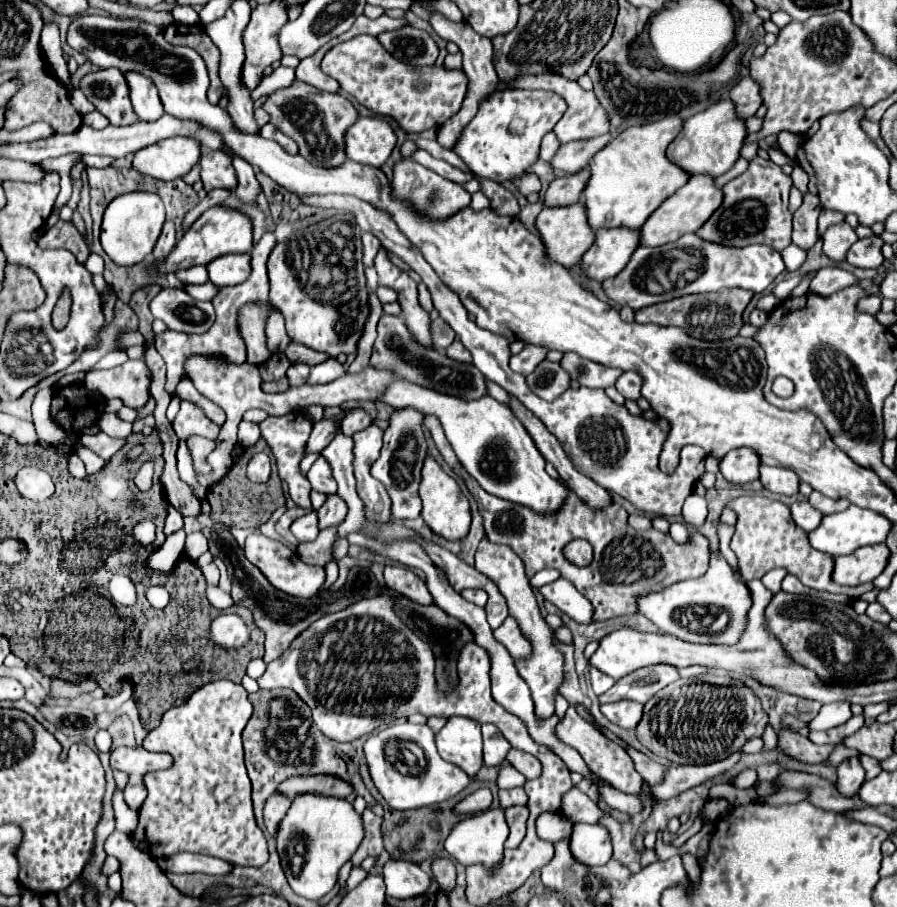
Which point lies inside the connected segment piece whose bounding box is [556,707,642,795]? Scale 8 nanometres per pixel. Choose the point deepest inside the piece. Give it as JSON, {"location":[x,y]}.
{"location":[607,759]}

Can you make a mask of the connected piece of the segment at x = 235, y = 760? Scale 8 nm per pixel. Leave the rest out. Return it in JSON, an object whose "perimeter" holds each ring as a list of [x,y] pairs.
{"perimeter":[[[210,681],[200,687],[186,703],[164,713],[162,723],[146,735],[143,748],[152,752],[170,753],[174,757],[174,767],[168,771],[149,772],[148,797],[138,811],[138,825],[134,832],[136,847],[150,853],[154,859],[190,851],[218,857],[232,865],[260,867],[268,861],[266,837],[258,829],[252,813],[250,779],[244,767],[242,731],[250,715],[252,705],[248,701],[248,693],[242,685],[232,681]]]}

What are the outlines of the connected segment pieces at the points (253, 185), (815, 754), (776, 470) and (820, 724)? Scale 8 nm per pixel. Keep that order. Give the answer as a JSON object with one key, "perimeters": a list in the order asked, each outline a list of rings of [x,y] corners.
{"perimeters":[[[[232,155],[232,163],[234,163],[236,175],[238,175],[238,187],[236,187],[234,193],[242,201],[254,203],[256,197],[258,197],[258,193],[260,193],[260,183],[256,181],[252,165],[248,165],[248,161],[244,161],[242,157],[236,157],[236,155]]],[[[782,731],[778,747],[804,763],[820,763],[834,749],[834,745],[814,745],[808,737],[798,735],[796,731]]],[[[760,465],[760,481],[768,491],[780,495],[796,495],[800,487],[800,479],[796,477],[796,473],[780,467]]],[[[846,701],[828,703],[828,705],[822,705],[820,713],[808,723],[808,729],[810,731],[828,731],[832,727],[846,723],[850,717],[852,717],[850,703],[846,703]]]]}

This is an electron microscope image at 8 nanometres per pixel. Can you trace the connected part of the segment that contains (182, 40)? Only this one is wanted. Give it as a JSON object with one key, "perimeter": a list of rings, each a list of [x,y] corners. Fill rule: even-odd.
{"perimeter":[[[170,25],[166,29],[166,41],[172,45],[186,45],[196,49],[196,53],[200,53],[200,57],[206,61],[208,65],[208,75],[210,75],[210,89],[208,89],[208,101],[212,101],[212,105],[218,103],[220,99],[220,77],[218,77],[218,47],[210,41],[210,37],[204,33],[202,25]]]}

